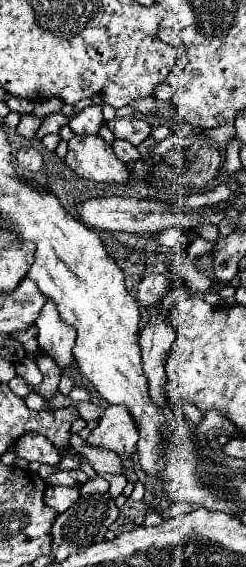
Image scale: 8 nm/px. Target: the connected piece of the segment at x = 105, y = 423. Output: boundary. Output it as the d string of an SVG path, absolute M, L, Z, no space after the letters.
M109 406L91 436L85 440L89 446L101 446L117 452L119 456L133 456L139 440L137 424L129 418L125 406Z

